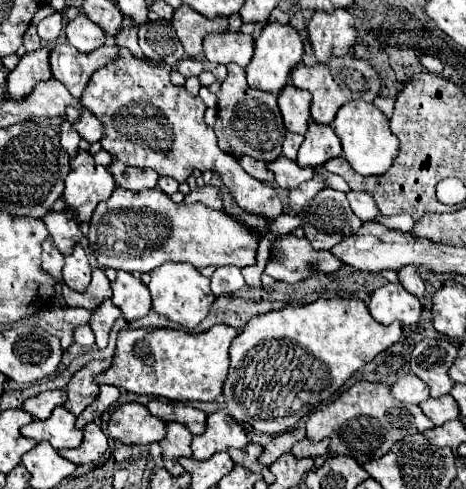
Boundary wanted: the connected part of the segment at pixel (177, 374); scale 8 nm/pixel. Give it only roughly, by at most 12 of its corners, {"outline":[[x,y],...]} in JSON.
{"outline":[[123,328],[95,382],[213,402],[237,330]]}

